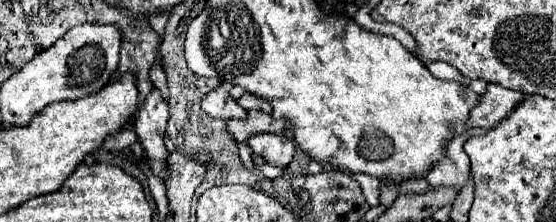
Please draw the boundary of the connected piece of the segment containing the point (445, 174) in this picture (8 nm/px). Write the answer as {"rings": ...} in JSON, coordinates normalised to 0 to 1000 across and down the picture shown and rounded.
{"rings":[[[862,577],[862,586],[847,586],[847,595],[836,595],[833,613],[826,622],[811,622],[797,676],[797,712],[775,748],[772,784],[764,793],[768,820],[775,838],[818,838],[818,847],[829,847],[844,793],[844,721],[840,721],[840,694],[833,676],[833,649],[836,631],[844,622],[844,604],[869,604],[872,586]]]}

